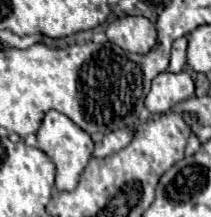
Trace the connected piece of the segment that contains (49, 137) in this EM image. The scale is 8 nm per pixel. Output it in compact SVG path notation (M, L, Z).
M48 111L42 119L40 129L36 131L38 147L52 159L56 165L56 187L60 191L72 191L78 185L80 173L84 171L84 165L92 159L92 139L86 131L82 131L72 119L58 111Z

